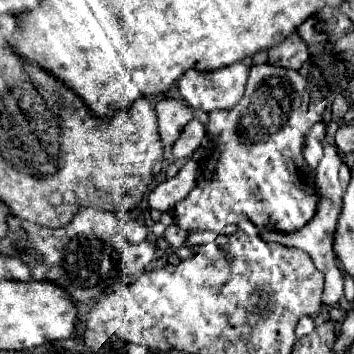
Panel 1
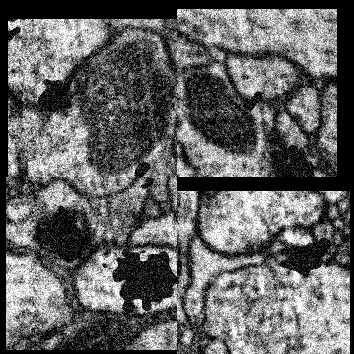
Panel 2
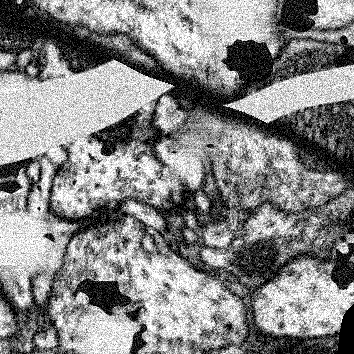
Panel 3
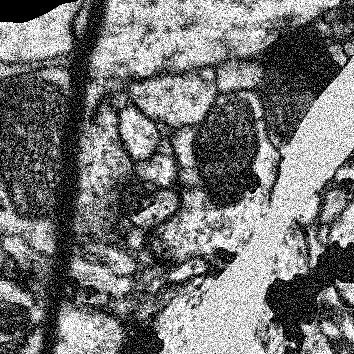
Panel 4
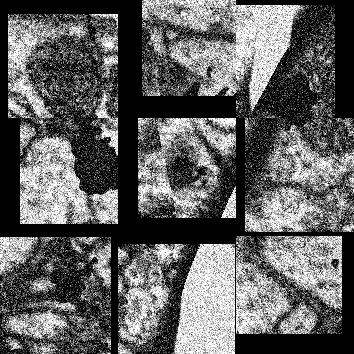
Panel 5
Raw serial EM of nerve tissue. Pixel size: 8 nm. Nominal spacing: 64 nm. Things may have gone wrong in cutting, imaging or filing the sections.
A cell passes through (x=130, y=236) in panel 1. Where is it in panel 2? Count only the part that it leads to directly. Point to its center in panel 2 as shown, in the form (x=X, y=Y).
(x=18, y=209)

